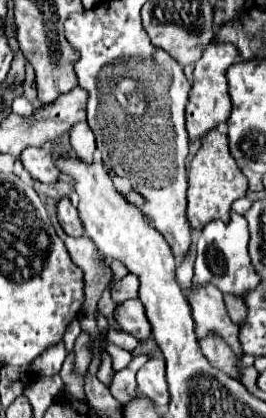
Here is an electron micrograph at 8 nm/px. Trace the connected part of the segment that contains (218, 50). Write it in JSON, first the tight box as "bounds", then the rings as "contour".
{"bounds":[186,44,238,140],"contour":[[[210,44],[202,58],[194,66],[194,82],[190,90],[190,98],[186,104],[186,130],[188,138],[196,140],[214,130],[218,124],[226,122],[232,110],[232,102],[228,96],[226,84],[226,68],[238,60],[238,50],[232,44]]]}

